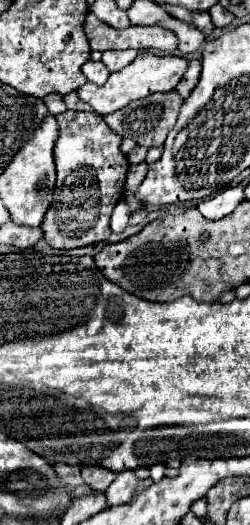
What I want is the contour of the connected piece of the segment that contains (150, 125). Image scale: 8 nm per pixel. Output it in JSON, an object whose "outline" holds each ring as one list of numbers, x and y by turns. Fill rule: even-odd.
{"outline":[[176,91,156,93,156,95,148,95,146,99,132,101,124,109,114,111,114,113,102,117,102,119,108,123,110,129,114,129,114,133,118,133,122,137,130,137,142,147,162,147,168,131,174,127,174,121,176,121,176,117,180,113,182,101,184,99]]}

